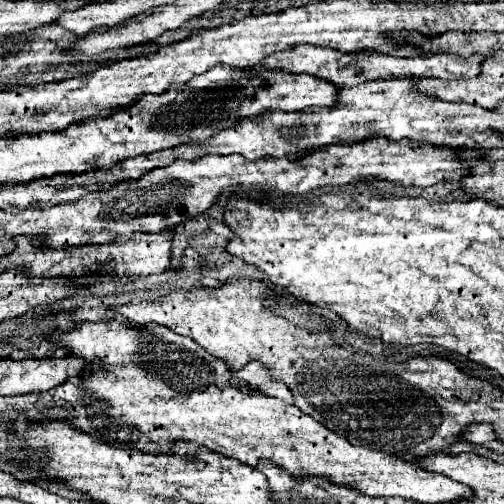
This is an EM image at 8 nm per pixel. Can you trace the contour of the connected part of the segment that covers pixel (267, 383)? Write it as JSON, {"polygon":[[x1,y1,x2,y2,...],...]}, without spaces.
{"polygon":[[250,363,248,369,244,371,232,371,234,377,250,383,254,389,260,389,264,395,272,395,272,397,278,397,278,399,284,399,288,403,294,403,292,399,292,393,284,387,284,383,278,383,270,377,270,373,266,369,260,367,260,363]]}

